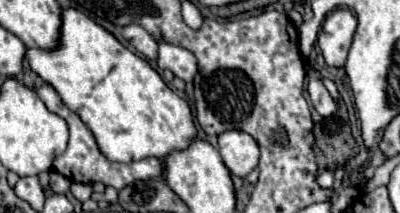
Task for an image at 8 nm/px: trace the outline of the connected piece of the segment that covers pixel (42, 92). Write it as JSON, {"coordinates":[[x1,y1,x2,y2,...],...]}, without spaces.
{"coordinates":[[42,84,40,88,34,88,34,92,40,96,40,100,46,104,46,108,54,114,58,114,60,118,66,120,68,124,68,148,64,154,60,154,54,160,54,170,64,174,70,182,84,182,84,184,94,184,94,182,102,182,106,186,112,186,116,190,122,190,124,186,136,182,136,180,150,180,150,178,158,178,162,174,162,164,156,158,146,158,140,162,130,162,130,164,122,164,122,162,110,162,102,156,102,152,98,150,98,144,92,136,92,132,84,126,84,122,78,118,78,114,74,114,70,108,66,108,66,104,62,102,62,98,58,96,58,92,54,88,50,88,50,84]]}

